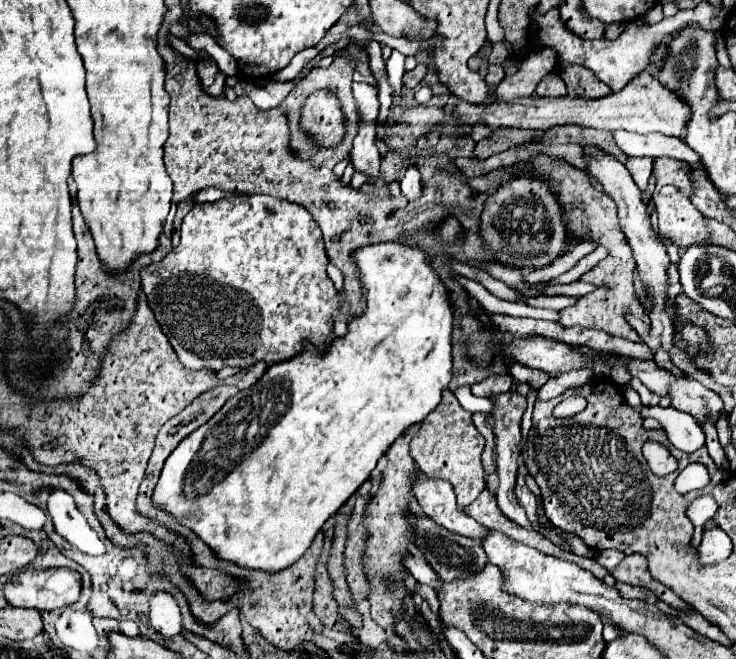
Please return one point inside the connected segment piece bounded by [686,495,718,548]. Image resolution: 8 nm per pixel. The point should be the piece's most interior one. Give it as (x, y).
(701, 510)

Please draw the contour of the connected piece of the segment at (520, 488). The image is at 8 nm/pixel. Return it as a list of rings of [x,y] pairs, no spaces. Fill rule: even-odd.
[[[518,475],[516,477],[516,499],[518,499],[518,503],[526,509],[526,513],[528,513],[528,517],[530,517],[530,521],[534,523],[534,527],[540,527],[540,523],[538,523],[538,517],[536,517],[536,509],[538,509],[538,501],[536,501],[536,497],[534,497],[534,493],[526,487],[526,481],[524,481],[524,475]]]

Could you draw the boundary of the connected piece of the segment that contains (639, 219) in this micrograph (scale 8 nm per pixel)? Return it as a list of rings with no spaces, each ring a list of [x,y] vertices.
[[[584,145],[584,155],[588,157],[588,173],[592,177],[596,177],[596,181],[604,187],[604,191],[608,195],[612,195],[612,199],[618,205],[618,219],[620,219],[622,231],[626,235],[626,241],[632,247],[632,253],[634,253],[634,259],[638,265],[638,273],[642,277],[642,283],[650,289],[650,293],[654,297],[654,309],[652,311],[660,313],[660,309],[666,305],[664,287],[666,287],[666,267],[668,267],[670,259],[666,255],[666,247],[662,245],[660,237],[654,235],[654,231],[650,227],[650,217],[646,215],[646,205],[640,199],[642,191],[634,183],[630,171],[620,161],[616,161],[612,155],[608,155],[608,153],[600,151],[598,147],[592,147],[592,145]]]

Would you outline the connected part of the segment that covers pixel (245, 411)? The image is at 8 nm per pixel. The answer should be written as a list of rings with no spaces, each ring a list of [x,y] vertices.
[[[380,243],[368,245],[354,253],[354,263],[362,271],[364,291],[368,295],[368,309],[364,315],[354,317],[348,323],[348,333],[342,339],[334,339],[326,351],[318,351],[312,343],[304,345],[304,351],[294,359],[276,363],[266,369],[264,377],[246,391],[236,393],[208,423],[200,429],[190,433],[166,459],[160,481],[152,493],[152,505],[158,509],[168,511],[180,525],[194,531],[214,553],[216,559],[236,563],[238,567],[258,569],[268,575],[288,569],[302,553],[310,547],[314,535],[322,529],[328,517],[332,517],[340,505],[344,505],[350,495],[370,477],[378,459],[388,451],[388,447],[414,423],[424,421],[424,417],[436,409],[440,403],[442,391],[448,387],[452,379],[452,347],[450,347],[450,333],[452,333],[452,307],[448,303],[448,295],[444,285],[440,283],[434,269],[426,263],[426,255],[420,249],[410,249],[400,243]]]

